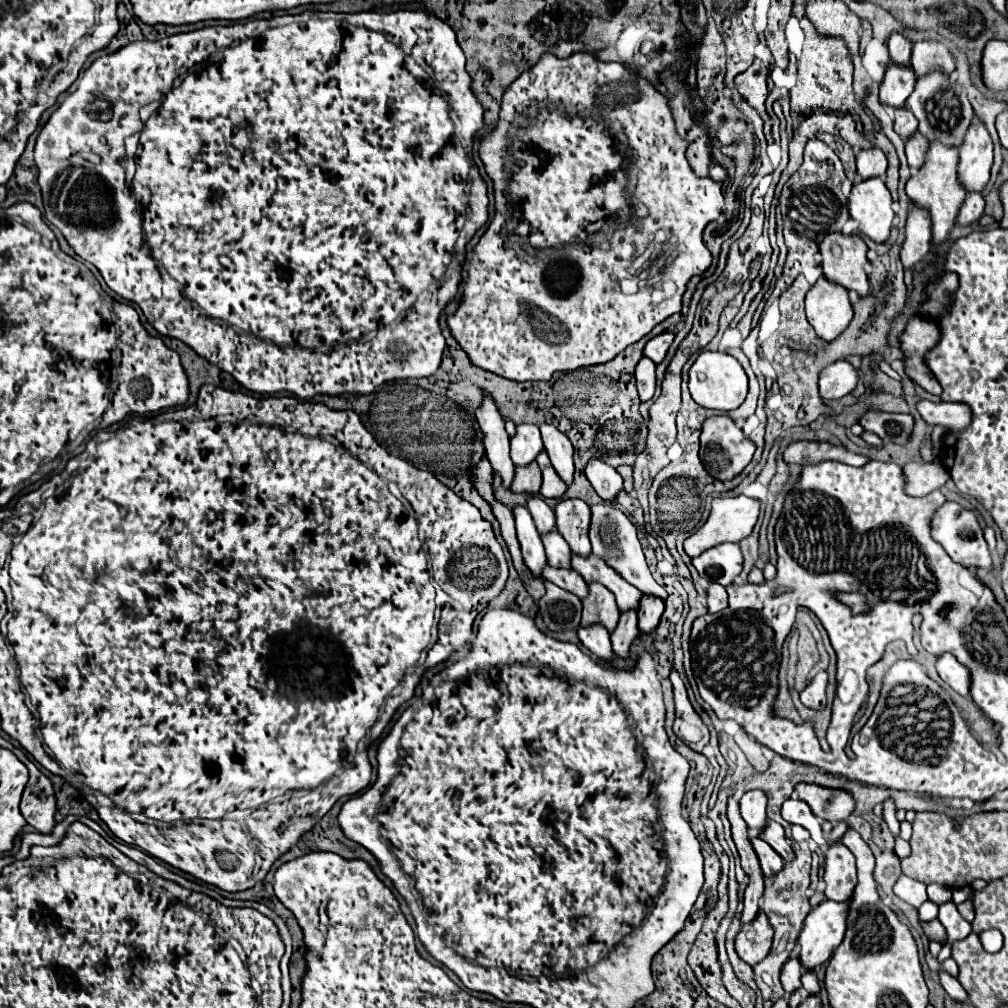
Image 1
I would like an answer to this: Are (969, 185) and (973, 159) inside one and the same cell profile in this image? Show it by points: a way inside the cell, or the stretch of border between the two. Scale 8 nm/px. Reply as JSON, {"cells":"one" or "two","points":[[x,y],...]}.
{"cells":"one","points":[[970,170]]}

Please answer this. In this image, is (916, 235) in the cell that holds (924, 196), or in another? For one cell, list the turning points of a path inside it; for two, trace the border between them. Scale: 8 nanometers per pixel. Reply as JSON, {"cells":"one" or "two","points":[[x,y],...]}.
{"cells":"two","points":[[910,203],[913,203],[918,207],[924,208],[930,214],[932,249]]}

